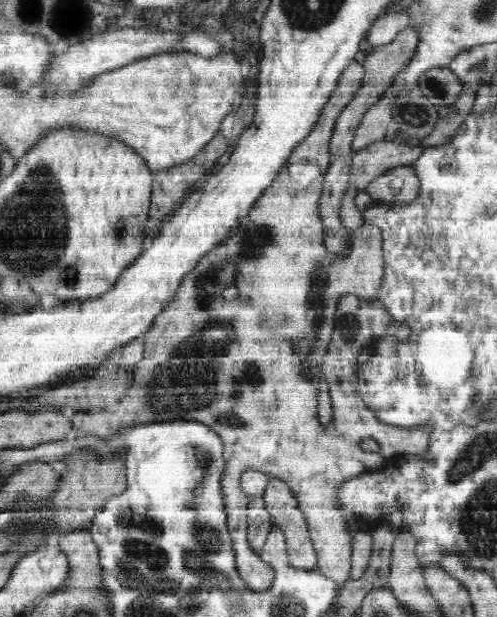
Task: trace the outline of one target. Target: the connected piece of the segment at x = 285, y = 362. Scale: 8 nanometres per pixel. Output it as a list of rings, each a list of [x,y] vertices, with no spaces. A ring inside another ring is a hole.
[[[353,61],[345,67],[335,91],[323,105],[317,123],[293,151],[288,163],[279,170],[271,186],[254,203],[248,220],[234,227],[229,238],[203,255],[191,273],[183,276],[174,299],[154,319],[149,331],[141,336],[145,345],[143,361],[133,366],[134,381],[126,396],[117,402],[115,411],[103,409],[103,413],[97,415],[79,411],[73,417],[73,429],[77,429],[77,436],[73,437],[77,439],[106,441],[133,426],[175,420],[203,422],[215,431],[223,442],[223,459],[226,460],[221,481],[228,519],[226,528],[232,541],[238,576],[253,591],[269,589],[275,571],[261,560],[260,554],[255,555],[247,543],[248,499],[240,484],[244,471],[257,470],[270,477],[261,496],[271,522],[283,531],[290,564],[302,570],[317,569],[326,578],[341,585],[350,579],[353,536],[347,530],[346,512],[337,498],[341,483],[359,474],[378,471],[385,457],[411,454],[428,459],[432,431],[428,427],[408,430],[381,423],[367,409],[358,392],[357,349],[351,353],[353,341],[333,329],[333,317],[341,298],[353,294],[360,299],[376,299],[384,273],[379,237],[365,235],[359,245],[359,255],[348,257],[351,234],[365,223],[356,206],[355,193],[366,190],[374,203],[405,204],[414,200],[420,190],[413,164],[424,151],[421,146],[381,139],[354,151],[353,155],[330,160],[328,144],[337,118],[363,85],[363,78],[362,64]],[[295,164],[316,164],[321,175],[309,187],[303,188],[291,175],[291,167]],[[227,285],[235,285],[239,289],[239,297],[231,303],[223,299],[223,287]],[[323,359],[331,365],[331,371],[323,369]],[[323,381],[329,387],[331,398],[333,419],[326,428],[331,435],[325,435],[325,429],[319,423],[319,383]]]

